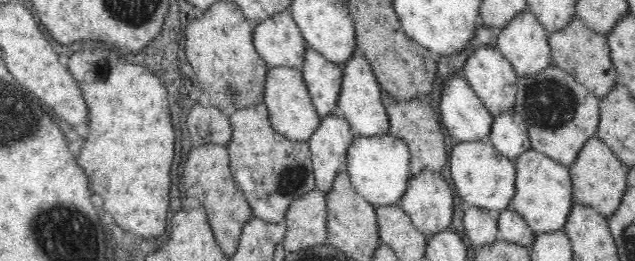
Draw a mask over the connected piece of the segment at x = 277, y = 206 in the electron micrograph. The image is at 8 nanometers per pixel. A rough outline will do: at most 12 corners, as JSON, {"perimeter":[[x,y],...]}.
{"perimeter":[[232,110],[230,169],[254,216],[282,223],[316,190],[309,143]]}

